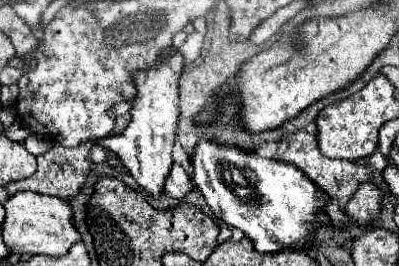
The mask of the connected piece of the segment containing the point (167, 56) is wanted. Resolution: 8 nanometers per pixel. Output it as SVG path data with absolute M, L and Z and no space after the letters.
M165 50L161 62L147 72L135 74L137 96L131 100L131 122L119 138L101 140L101 146L117 152L123 164L129 168L131 176L137 184L153 198L165 192L165 178L173 166L171 150L175 144L175 128L179 116L179 96L177 96L177 82L183 72L183 58L177 50Z

